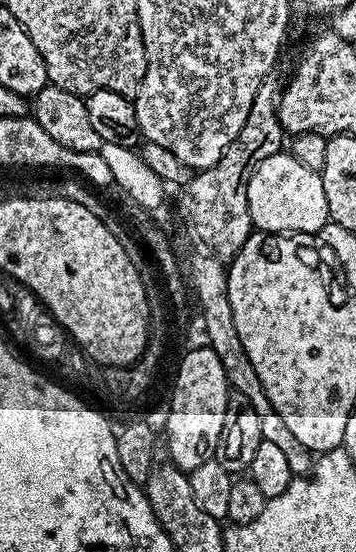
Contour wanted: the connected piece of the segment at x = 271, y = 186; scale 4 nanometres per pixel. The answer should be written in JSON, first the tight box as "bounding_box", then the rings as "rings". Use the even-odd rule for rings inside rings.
{"bounding_box":[247,153,329,236],"rings":[[[280,153],[273,157],[265,157],[265,161],[261,161],[261,165],[257,165],[257,169],[251,174],[249,181],[249,189],[247,190],[249,197],[249,213],[251,214],[251,222],[254,230],[265,231],[268,233],[299,233],[295,231],[304,231],[305,234],[314,236],[318,231],[329,222],[327,214],[327,202],[325,201],[325,189],[323,188],[323,176],[313,169],[305,169],[305,165],[301,165],[301,161],[297,161],[290,153]]]}

